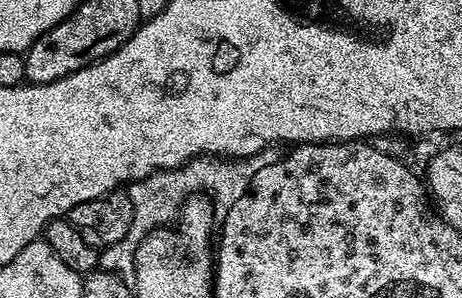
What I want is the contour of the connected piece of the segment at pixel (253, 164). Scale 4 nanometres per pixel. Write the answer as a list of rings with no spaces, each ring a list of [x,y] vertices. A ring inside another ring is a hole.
[[[258,154],[248,157],[249,169],[241,172],[240,163],[230,162],[225,158],[198,158],[184,164],[182,168],[171,168],[163,172],[152,172],[147,178],[136,180],[134,184],[128,185],[127,191],[131,198],[133,217],[131,218],[131,230],[119,242],[115,242],[110,248],[104,249],[99,256],[99,264],[106,272],[120,276],[125,282],[132,281],[135,270],[135,250],[139,242],[149,232],[157,228],[172,225],[181,214],[181,208],[185,201],[191,196],[198,195],[202,190],[207,190],[214,205],[222,209],[230,208],[251,186],[251,178],[254,172],[263,170],[267,160],[264,155]]]

